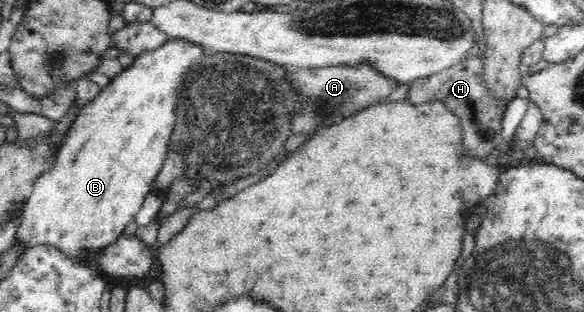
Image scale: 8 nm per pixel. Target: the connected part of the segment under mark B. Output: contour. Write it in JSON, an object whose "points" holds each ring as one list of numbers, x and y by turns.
{"points":[[168,37,158,49,134,57,134,63,128,69,123,67,117,73,120,75,100,89,99,95,80,109,65,133,56,153,56,163,34,183,20,215,17,243,23,243,26,248,51,245,84,263,88,253,96,253,116,243,126,227,135,221,136,213,150,193,150,185,162,169,175,128,178,91,182,89,189,69,204,56,205,49,199,45]]}

